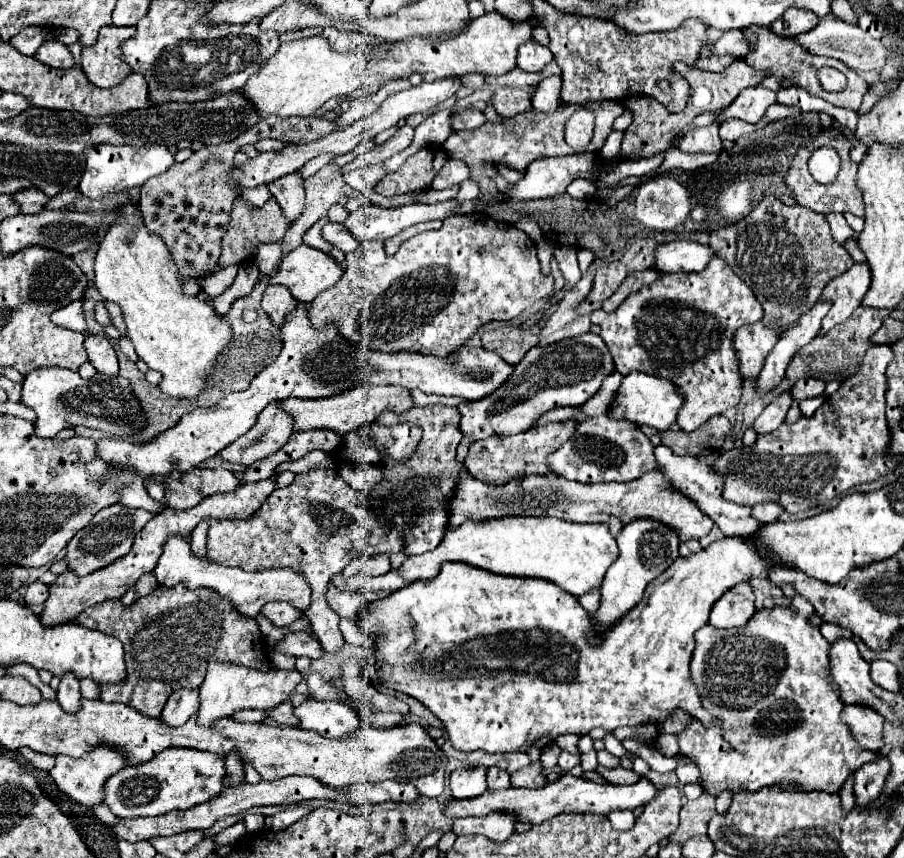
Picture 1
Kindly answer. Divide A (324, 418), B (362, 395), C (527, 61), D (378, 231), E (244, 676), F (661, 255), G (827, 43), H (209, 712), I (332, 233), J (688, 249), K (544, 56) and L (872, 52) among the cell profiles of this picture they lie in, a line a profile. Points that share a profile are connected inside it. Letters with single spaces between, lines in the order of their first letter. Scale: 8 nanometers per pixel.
A B
C K
D
E H
F J
G L
I

